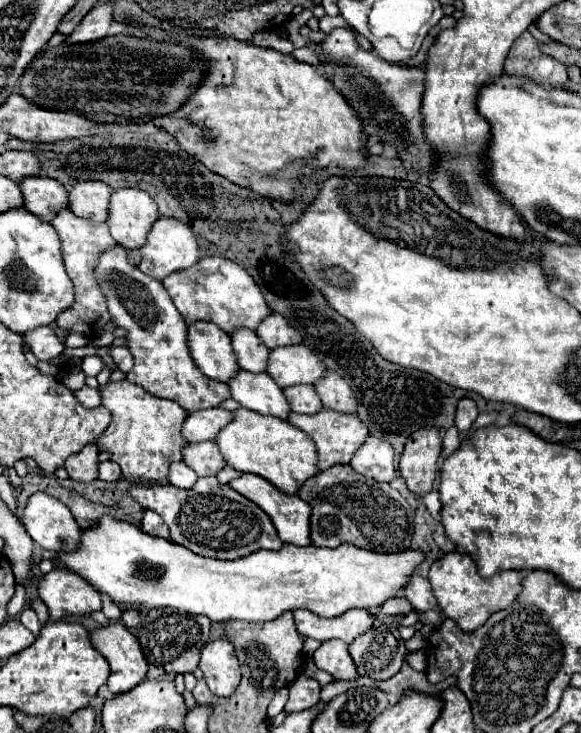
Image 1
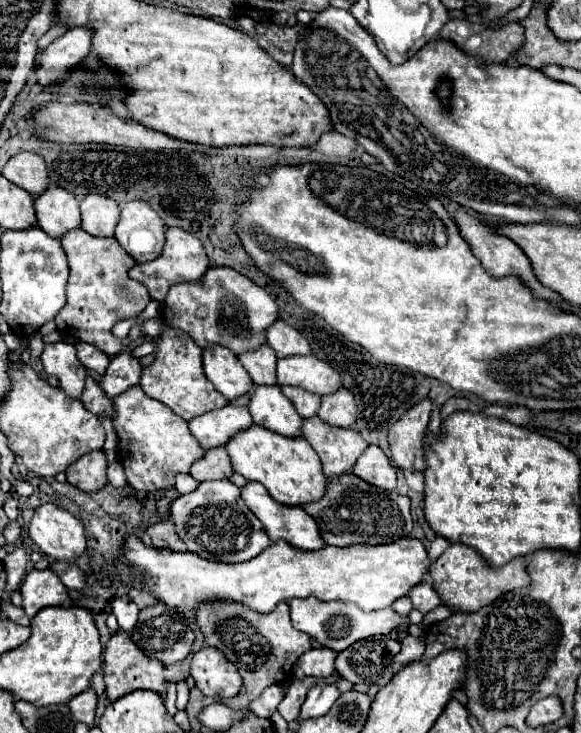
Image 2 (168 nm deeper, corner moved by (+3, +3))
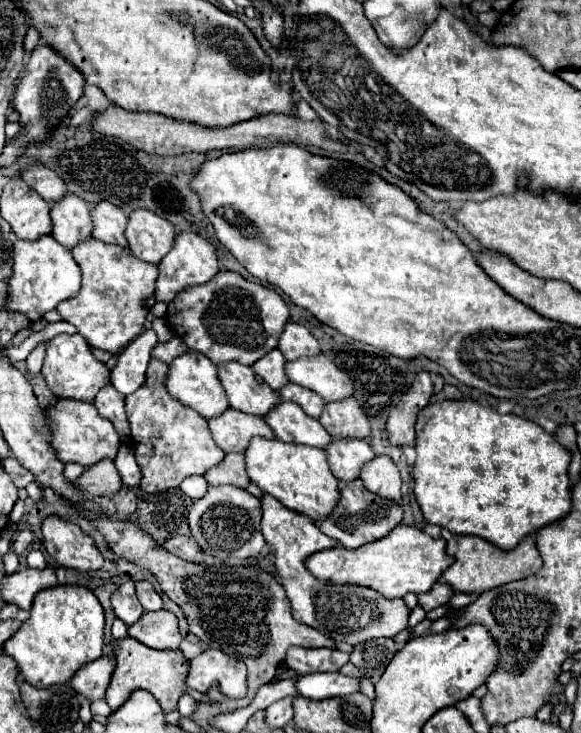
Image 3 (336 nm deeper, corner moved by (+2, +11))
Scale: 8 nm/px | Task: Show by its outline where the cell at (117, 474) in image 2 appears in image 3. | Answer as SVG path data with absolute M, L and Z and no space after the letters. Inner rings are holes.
M122 444L120 446L120 452L114 460L120 476L122 476L122 482L128 486L128 488L134 488L134 486L140 486L140 468L134 460L134 452L132 452L132 446L128 444Z

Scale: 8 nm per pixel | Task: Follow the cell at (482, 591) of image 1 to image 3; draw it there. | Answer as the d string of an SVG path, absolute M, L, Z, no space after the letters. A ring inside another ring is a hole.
M534 534L526 536L526 540L518 546L522 546L522 548L514 548L514 550L506 552L478 536L452 536L448 540L448 554L452 554L456 558L456 562L442 574L442 578L456 592L468 592L468 594L482 594L482 592L502 586L506 582L528 578L528 576L536 574L542 566L542 558L536 548L536 536Z

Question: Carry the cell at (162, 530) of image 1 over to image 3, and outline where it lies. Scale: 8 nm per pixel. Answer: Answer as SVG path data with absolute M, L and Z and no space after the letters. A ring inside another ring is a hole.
M174 536L174 538L166 540L164 548L186 562L204 562L204 552L198 548L198 544L194 544L194 538Z

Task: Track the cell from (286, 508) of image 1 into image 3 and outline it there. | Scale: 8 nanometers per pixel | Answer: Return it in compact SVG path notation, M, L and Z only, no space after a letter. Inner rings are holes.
M264 494L262 498L262 522L260 530L268 542L268 548L274 556L274 568L284 586L288 600L292 604L292 616L332 638L334 642L346 642L350 646L362 644L372 638L394 638L408 626L410 608L402 598L384 598L380 592L374 592L366 586L350 586L350 584L330 584L316 580L306 568L304 560L320 550L340 546L336 540L328 538L320 532L320 528L306 516L300 516L294 510L282 506L276 498Z

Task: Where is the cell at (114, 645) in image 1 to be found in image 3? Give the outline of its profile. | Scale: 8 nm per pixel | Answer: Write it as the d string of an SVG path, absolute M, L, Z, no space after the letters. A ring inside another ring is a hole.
M134 638L114 640L112 646L116 656L116 670L104 696L112 712L116 712L124 704L126 696L130 696L134 690L148 690L160 702L164 712L176 710L178 700L186 694L186 676L190 668L184 654L180 650L154 650Z

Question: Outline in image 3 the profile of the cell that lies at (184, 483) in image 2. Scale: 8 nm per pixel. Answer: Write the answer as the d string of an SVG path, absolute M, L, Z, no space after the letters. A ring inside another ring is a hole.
M190 476L180 484L180 490L192 500L198 500L208 492L208 482L204 480L204 476Z

